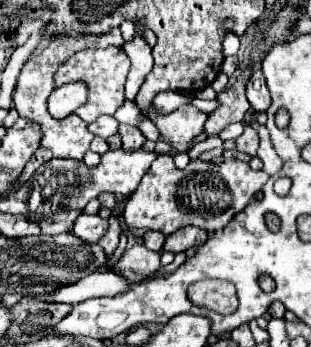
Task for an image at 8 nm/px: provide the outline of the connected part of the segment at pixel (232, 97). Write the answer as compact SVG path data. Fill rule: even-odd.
M248 68L236 80L236 84L232 88L218 94L218 98L216 98L218 108L208 114L206 124L204 124L204 134L206 136L218 136L228 124L244 120L244 114L250 110L250 104L248 104L246 94L244 94L244 88L246 88L246 82L248 82L250 74L252 74L252 68Z

